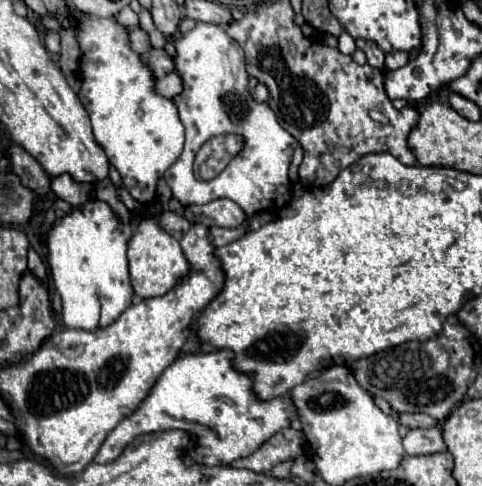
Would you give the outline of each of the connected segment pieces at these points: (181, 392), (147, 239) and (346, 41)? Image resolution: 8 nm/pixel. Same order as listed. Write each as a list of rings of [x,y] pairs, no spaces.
[[[224,349],[178,357],[162,373],[142,405],[106,437],[94,461],[114,461],[138,435],[184,429],[196,439],[196,447],[190,451],[194,461],[206,465],[230,465],[232,461],[250,455],[258,443],[264,443],[276,431],[290,427],[290,423],[298,419],[298,409],[290,395],[274,397],[272,401],[260,401],[252,389],[252,375],[236,371],[232,367],[232,359],[234,353]]]
[[[148,213],[140,219],[136,233],[128,241],[128,261],[132,287],[142,299],[164,295],[178,283],[178,279],[188,275],[188,261],[180,249],[180,243],[162,229],[158,223],[158,213]]]
[[[342,31],[340,33],[340,37],[338,37],[338,49],[344,53],[344,55],[352,55],[354,53],[354,49],[356,49],[356,45],[354,45],[354,39],[346,33],[346,31]]]

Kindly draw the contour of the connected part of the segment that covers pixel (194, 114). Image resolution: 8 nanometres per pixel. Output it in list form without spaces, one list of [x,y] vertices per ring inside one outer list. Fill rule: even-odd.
[[[196,23],[196,27],[192,31],[188,31],[186,35],[182,35],[180,39],[176,39],[176,51],[178,55],[174,57],[174,65],[176,65],[176,73],[184,79],[184,91],[182,95],[174,97],[178,113],[180,113],[180,121],[186,127],[186,145],[182,155],[178,157],[178,161],[164,173],[164,179],[168,183],[168,187],[172,189],[174,199],[178,199],[184,207],[186,205],[206,205],[214,199],[232,199],[234,203],[238,203],[244,213],[248,217],[252,217],[258,211],[264,209],[272,209],[272,207],[280,207],[290,201],[290,179],[288,179],[288,167],[292,163],[292,153],[298,145],[298,141],[280,127],[280,123],[276,121],[274,111],[270,111],[270,107],[266,107],[266,103],[256,103],[250,95],[248,89],[248,75],[246,75],[246,59],[244,59],[244,51],[242,47],[224,31],[222,25],[214,25],[214,23]],[[224,133],[240,133],[244,135],[244,149],[230,161],[230,165],[226,165],[226,169],[208,181],[200,181],[194,177],[192,173],[192,163],[194,163],[194,155],[198,153],[198,149],[202,147],[202,143],[206,143],[210,137],[214,135],[224,135]]]

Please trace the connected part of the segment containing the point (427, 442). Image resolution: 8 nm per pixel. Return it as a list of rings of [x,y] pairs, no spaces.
[[[438,427],[408,431],[408,435],[404,437],[404,451],[408,455],[432,455],[446,451],[442,431]]]

